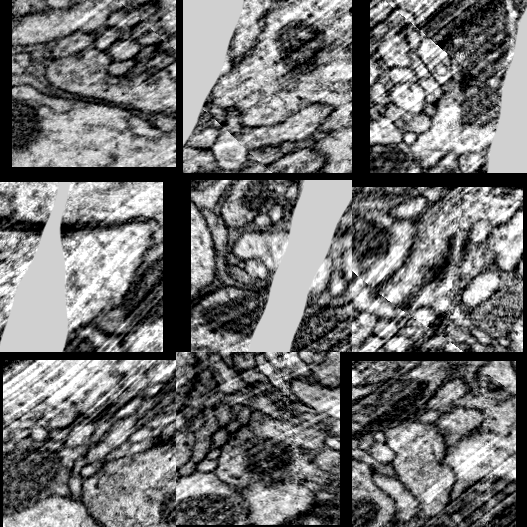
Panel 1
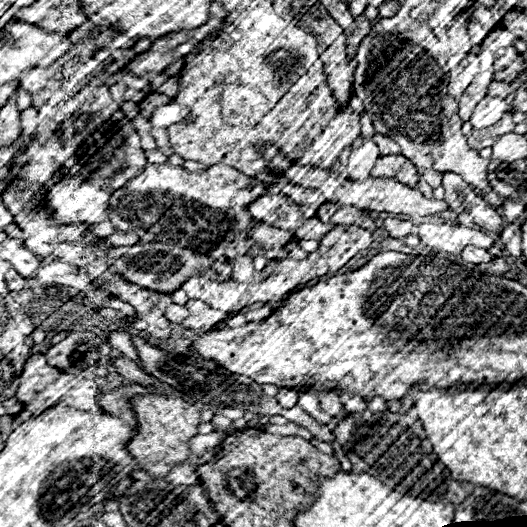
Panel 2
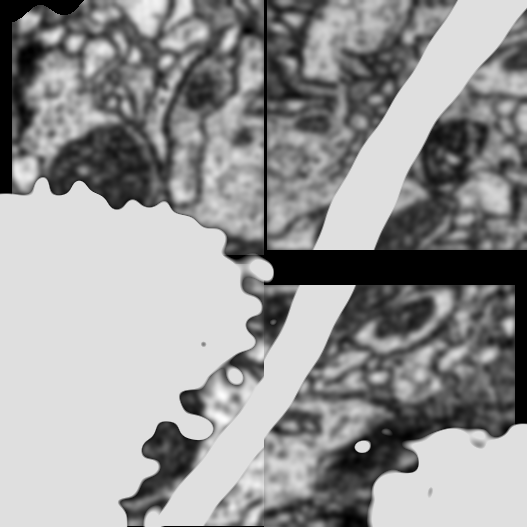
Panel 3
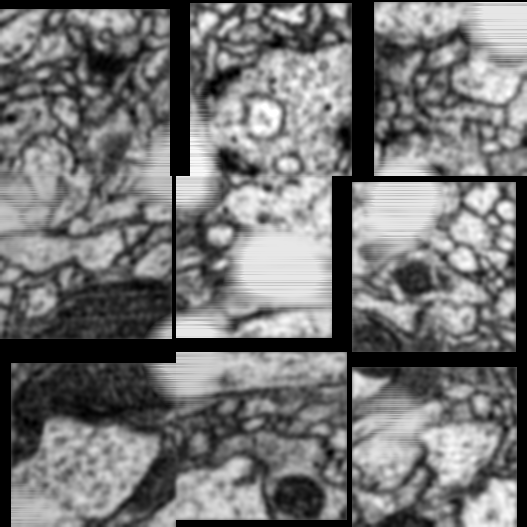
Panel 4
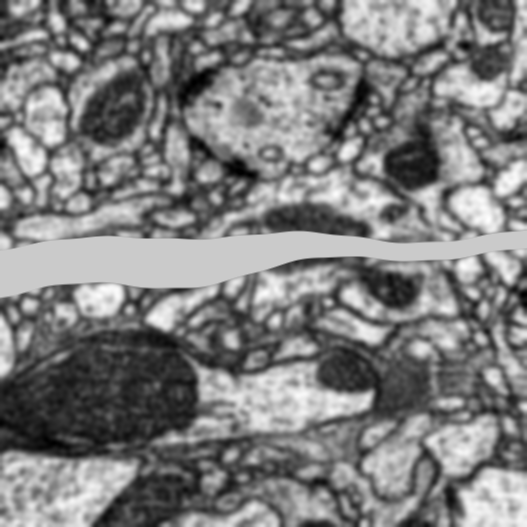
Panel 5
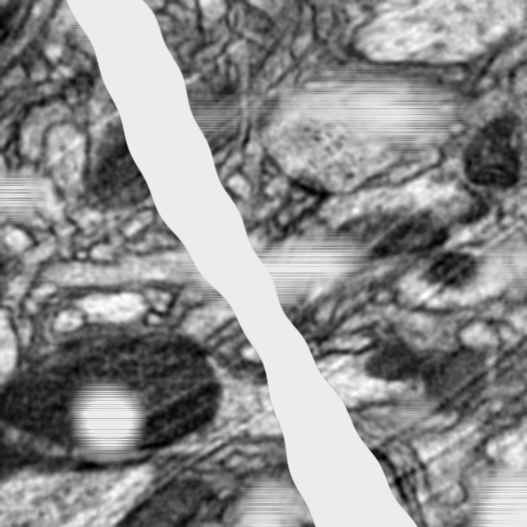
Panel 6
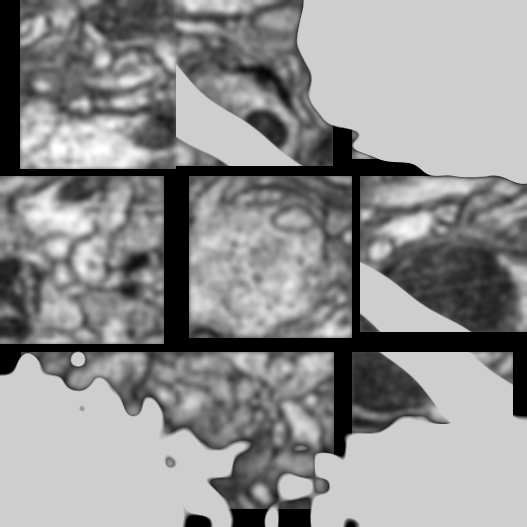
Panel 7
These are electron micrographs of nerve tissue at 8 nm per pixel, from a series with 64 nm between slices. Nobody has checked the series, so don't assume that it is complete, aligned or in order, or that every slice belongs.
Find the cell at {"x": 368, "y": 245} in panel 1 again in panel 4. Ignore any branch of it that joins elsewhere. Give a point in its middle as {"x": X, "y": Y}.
{"x": 427, "y": 275}

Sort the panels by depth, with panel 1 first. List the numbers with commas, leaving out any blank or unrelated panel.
1, 2, 3, 7, 6, 5, 4

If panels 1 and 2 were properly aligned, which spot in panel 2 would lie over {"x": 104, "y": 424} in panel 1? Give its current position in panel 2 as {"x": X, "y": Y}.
{"x": 313, "y": 404}

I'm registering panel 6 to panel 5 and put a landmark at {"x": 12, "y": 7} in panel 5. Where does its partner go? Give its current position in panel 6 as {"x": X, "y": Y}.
{"x": 40, "y": 38}

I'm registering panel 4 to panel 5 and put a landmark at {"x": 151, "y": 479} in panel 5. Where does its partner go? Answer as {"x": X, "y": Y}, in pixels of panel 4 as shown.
{"x": 166, "y": 455}

